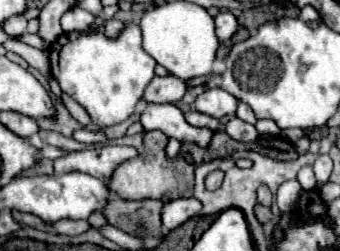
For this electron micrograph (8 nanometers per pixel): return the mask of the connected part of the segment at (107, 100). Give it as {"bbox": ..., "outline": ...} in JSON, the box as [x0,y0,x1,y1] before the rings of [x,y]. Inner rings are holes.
{"bbox":[48,22,156,128],"outline":[[[124,22],[124,30],[116,38],[108,38],[104,32],[64,32],[56,42],[50,44],[48,48],[50,54],[50,70],[52,76],[58,80],[62,92],[72,96],[76,102],[80,102],[92,122],[96,122],[100,128],[120,124],[124,122],[136,108],[136,104],[142,100],[142,92],[148,86],[148,82],[154,78],[154,68],[156,60],[144,52],[142,48],[142,30],[138,24]]]}

